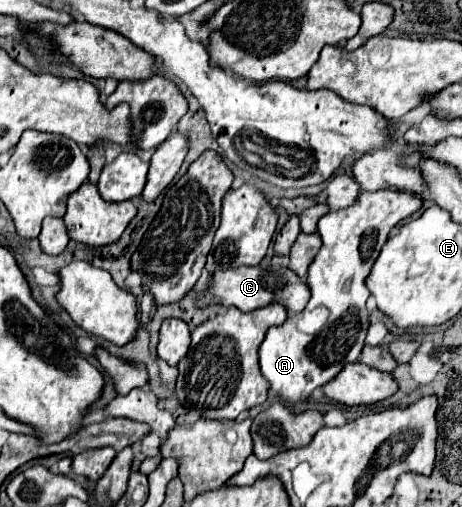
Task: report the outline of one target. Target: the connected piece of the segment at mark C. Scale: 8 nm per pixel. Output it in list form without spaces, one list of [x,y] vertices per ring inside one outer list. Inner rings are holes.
[[[238,267],[238,269],[226,269],[226,271],[218,271],[214,275],[210,275],[208,287],[204,289],[204,293],[198,297],[196,307],[210,307],[210,305],[222,305],[222,307],[236,307],[242,313],[260,309],[262,305],[270,305],[270,303],[282,303],[290,315],[300,313],[304,309],[304,305],[310,299],[310,291],[306,287],[306,281],[300,279],[294,271],[286,269],[286,267]]]

